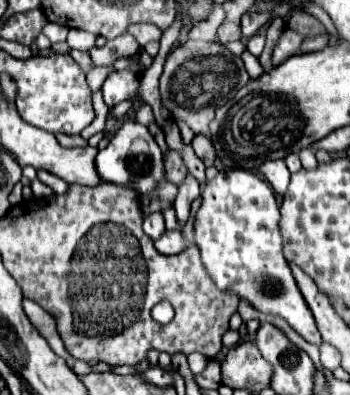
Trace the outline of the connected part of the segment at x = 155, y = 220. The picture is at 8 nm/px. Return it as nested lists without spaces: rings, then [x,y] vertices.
[[[154,212],[154,214],[150,214],[150,216],[144,216],[142,228],[144,228],[144,232],[146,232],[152,240],[156,240],[156,238],[164,232],[164,218],[162,218],[162,214],[160,214],[160,212]]]

